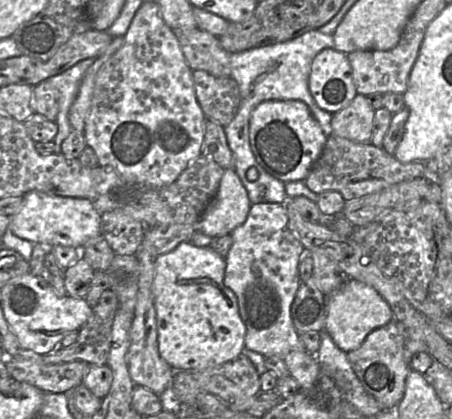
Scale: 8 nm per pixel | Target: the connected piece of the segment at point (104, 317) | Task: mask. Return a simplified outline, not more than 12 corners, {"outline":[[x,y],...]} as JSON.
{"outline":[[105,290],[69,347],[43,362],[107,365],[117,295]]}

